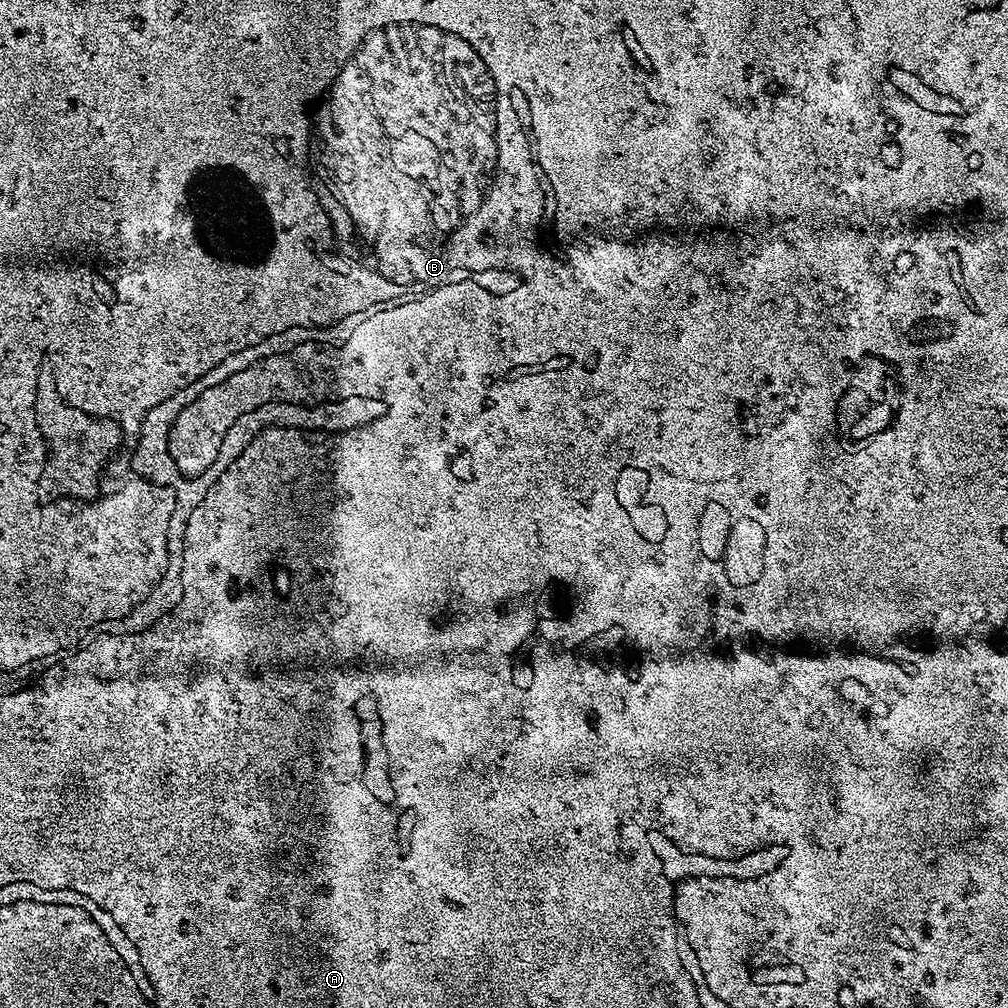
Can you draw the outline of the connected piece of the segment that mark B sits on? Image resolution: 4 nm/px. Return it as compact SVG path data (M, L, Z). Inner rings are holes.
M384 20L384 24L376 24L376 28L368 28L356 44L352 44L352 52L344 56L340 68L328 76L328 84L324 88L312 92L306 101L308 109L304 111L304 184L308 184L308 192L312 192L312 200L316 200L316 208L324 212L324 220L328 220L328 236L332 236L332 252L340 256L340 260L348 260L348 264L362 264L362 304L365 309L389 308L390 306L402 306L413 302L423 302L424 296L432 296L432 292L445 292L447 288L457 288L479 281L486 271L486 262L477 260L470 245L464 240L464 228L476 216L480 216L480 208L488 204L492 192L496 192L496 184L500 184L500 80L496 80L496 72L492 72L492 64L484 60L484 52L476 48L476 40L468 40L464 32L456 32L456 28L440 28L440 24L428 24L428 20Z

